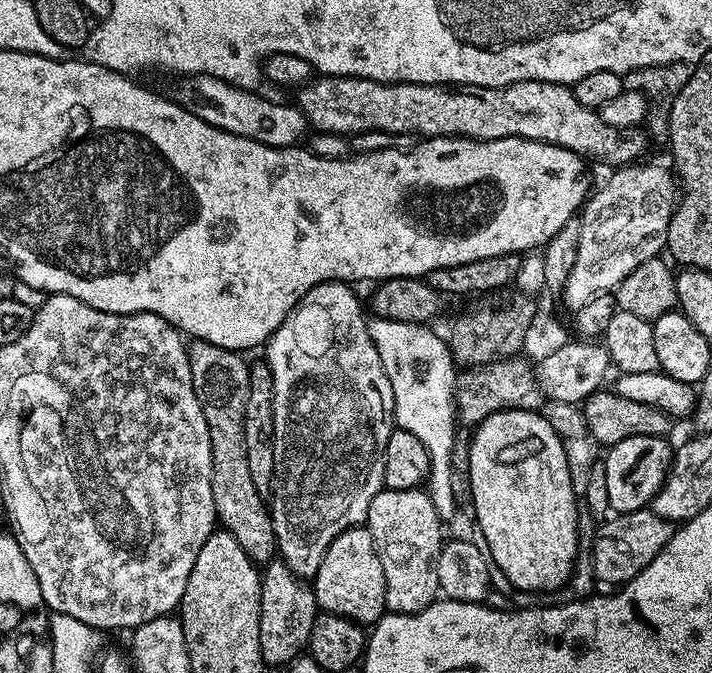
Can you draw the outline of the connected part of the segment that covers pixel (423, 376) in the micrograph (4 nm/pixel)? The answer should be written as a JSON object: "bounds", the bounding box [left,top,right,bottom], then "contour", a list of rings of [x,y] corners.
{"bounds":[368,318,458,522],"contour":[[[379,318],[368,320],[368,331],[371,333],[374,346],[378,350],[378,358],[382,358],[382,366],[390,378],[390,386],[394,394],[392,418],[395,427],[414,434],[414,438],[418,438],[418,442],[422,442],[428,455],[426,491],[432,497],[441,521],[448,522],[448,519],[458,511],[451,485],[451,451],[454,450],[454,444],[458,440],[458,434],[456,434],[456,428],[458,429],[456,415],[456,378],[458,372],[454,367],[449,341],[445,337],[443,340],[442,337],[435,336],[430,329],[428,324],[407,324],[406,322],[394,322]]]}

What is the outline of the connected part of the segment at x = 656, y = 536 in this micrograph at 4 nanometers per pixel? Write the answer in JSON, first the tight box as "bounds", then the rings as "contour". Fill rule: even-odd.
{"bounds":[592,510,674,586],"contour":[[[651,510],[626,512],[611,517],[600,528],[596,541],[592,544],[592,568],[596,576],[608,586],[623,586],[634,579],[646,565],[667,546],[674,528],[669,521],[656,516]]]}

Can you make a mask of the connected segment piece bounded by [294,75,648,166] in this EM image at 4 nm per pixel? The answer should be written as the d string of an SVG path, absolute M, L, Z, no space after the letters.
M321 75L300 85L295 96L295 107L299 108L316 132L334 132L347 138L359 132L382 131L391 133L396 138L400 138L403 132L417 132L417 137L420 138L467 136L470 140L541 140L544 144L568 148L581 158L593 156L604 164L612 164L611 166L627 166L639 161L648 144L647 138L640 133L642 131L635 127L615 128L603 121L597 109L582 106L569 85L541 80L523 80L501 88L479 88L446 84L379 84L377 80L361 80L358 76Z

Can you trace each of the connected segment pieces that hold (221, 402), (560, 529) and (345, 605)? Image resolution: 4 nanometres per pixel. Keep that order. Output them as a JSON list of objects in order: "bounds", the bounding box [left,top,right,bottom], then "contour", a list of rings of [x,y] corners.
[{"bounds":[186,339,278,565],"contour":[[[193,339],[186,351],[194,390],[210,430],[212,493],[219,527],[238,538],[238,546],[246,550],[253,564],[267,565],[278,552],[272,513],[265,497],[258,494],[250,478],[250,466],[246,463],[246,433],[242,431],[246,398],[250,390],[249,361],[244,361],[245,357],[241,353],[214,346],[209,340]]]},{"bounds":[467,408,580,592],"contour":[[[505,408],[503,412],[491,412],[481,424],[475,425],[472,438],[467,441],[469,446],[468,470],[469,488],[472,491],[470,507],[476,511],[476,524],[479,535],[485,540],[486,552],[493,556],[494,562],[506,578],[512,583],[513,589],[519,592],[552,592],[560,588],[572,576],[572,567],[576,564],[576,551],[580,548],[580,512],[576,509],[576,488],[572,485],[574,469],[568,464],[567,450],[558,433],[550,426],[550,422],[539,411],[526,408]]]},{"bounds":[314,527,388,626],"contour":[[[367,527],[346,530],[330,542],[330,550],[326,550],[322,566],[318,566],[314,577],[314,591],[317,605],[325,613],[344,616],[361,626],[375,625],[385,615],[388,606],[386,574],[382,570],[380,552]]]}]

